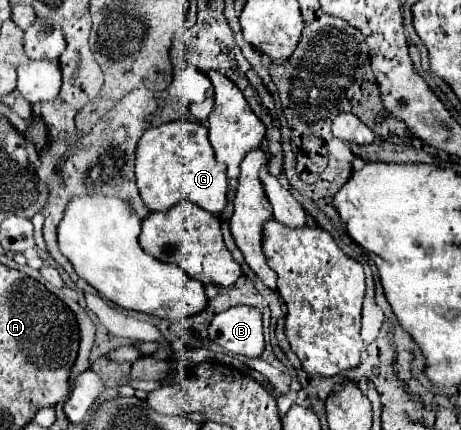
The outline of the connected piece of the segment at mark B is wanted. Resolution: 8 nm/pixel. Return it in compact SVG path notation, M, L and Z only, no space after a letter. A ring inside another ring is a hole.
M233 306L213 318L209 338L229 352L247 358L261 356L265 350L263 316L253 306Z

